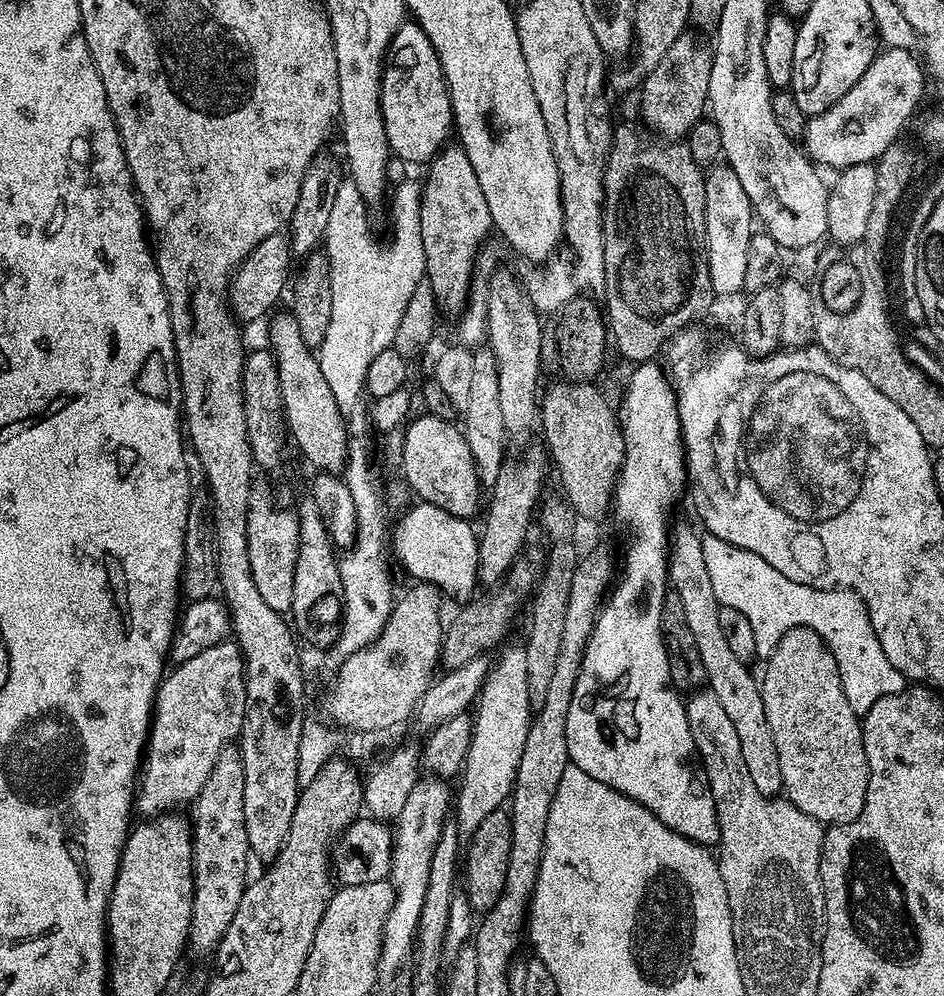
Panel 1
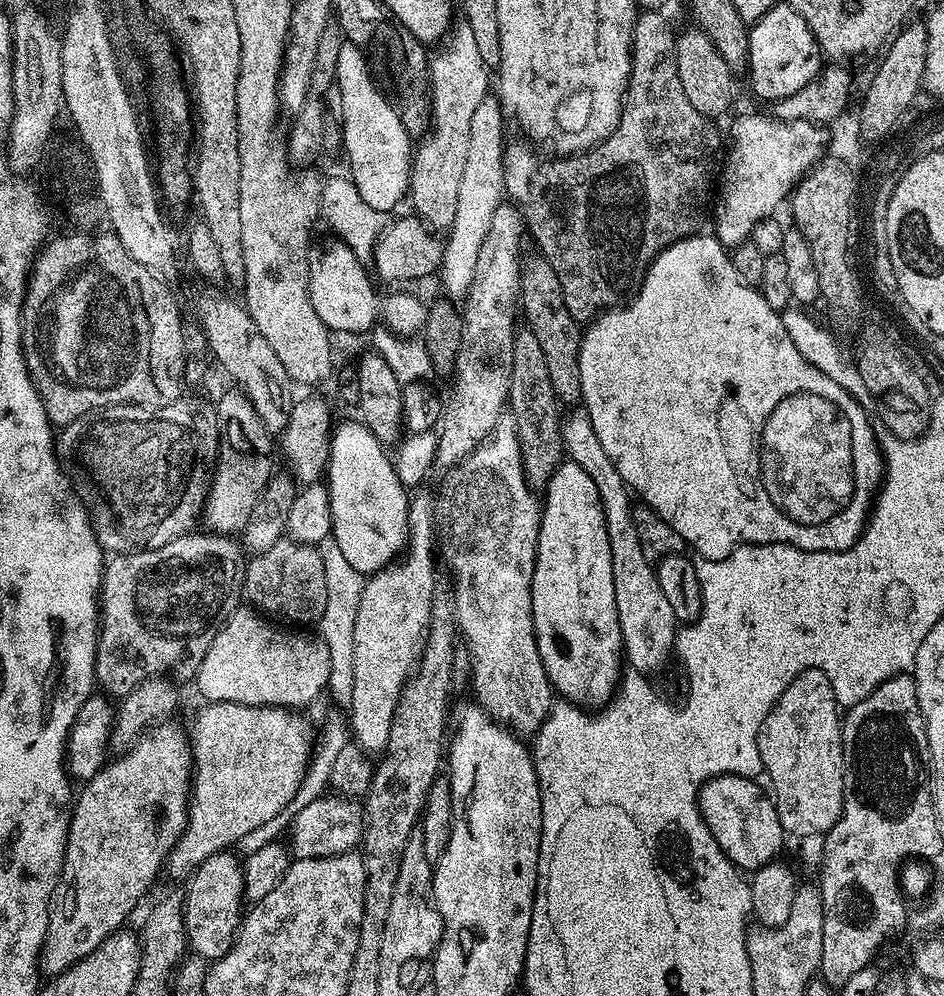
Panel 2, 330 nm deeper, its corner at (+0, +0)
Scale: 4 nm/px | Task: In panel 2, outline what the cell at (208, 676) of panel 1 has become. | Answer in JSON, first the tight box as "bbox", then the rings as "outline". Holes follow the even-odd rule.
{"bbox":[40,722,192,977],"outline":[[[160,722],[148,729],[140,741],[129,752],[121,752],[115,758],[109,759],[94,778],[90,778],[79,789],[74,800],[74,807],[70,812],[68,820],[68,841],[64,851],[64,868],[60,871],[60,881],[56,883],[56,889],[52,891],[52,905],[48,911],[48,929],[44,939],[44,951],[40,958],[40,967],[45,977],[57,976],[65,972],[70,966],[74,966],[86,954],[93,952],[96,947],[106,939],[111,932],[121,931],[125,927],[124,919],[136,908],[136,903],[148,892],[148,887],[156,880],[156,875],[165,867],[168,855],[172,853],[172,847],[178,842],[178,838],[184,833],[184,827],[188,824],[188,805],[190,803],[190,781],[192,778],[192,745],[187,731],[184,732],[176,724]]]}

